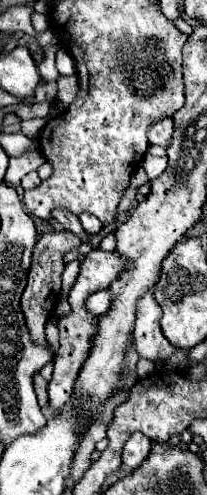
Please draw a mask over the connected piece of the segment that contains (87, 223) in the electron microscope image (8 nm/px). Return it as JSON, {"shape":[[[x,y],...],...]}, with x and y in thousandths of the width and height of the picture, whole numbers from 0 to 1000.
{"shape":[[[386,432],[377,440],[386,440],[396,461],[406,461],[425,473],[464,473],[464,469],[483,469],[493,453],[483,453],[483,444],[473,444],[464,436],[444,436],[444,432]]]}

